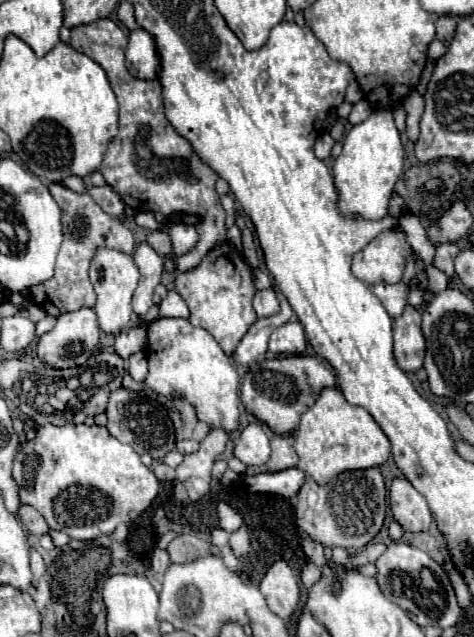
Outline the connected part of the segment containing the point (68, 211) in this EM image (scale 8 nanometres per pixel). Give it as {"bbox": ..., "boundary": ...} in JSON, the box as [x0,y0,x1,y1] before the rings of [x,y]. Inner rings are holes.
{"bbox":[31,183,133,317],"boundary":[[[49,183],[49,191],[53,199],[59,203],[63,211],[63,245],[57,255],[55,263],[55,275],[47,283],[41,283],[31,289],[33,303],[45,309],[49,315],[59,317],[69,311],[77,311],[81,307],[93,307],[95,305],[95,291],[89,281],[87,269],[89,269],[89,259],[99,247],[109,247],[109,249],[119,249],[123,253],[133,253],[133,235],[129,229],[111,229],[113,217],[107,215],[89,193],[77,193],[61,183]]]}

